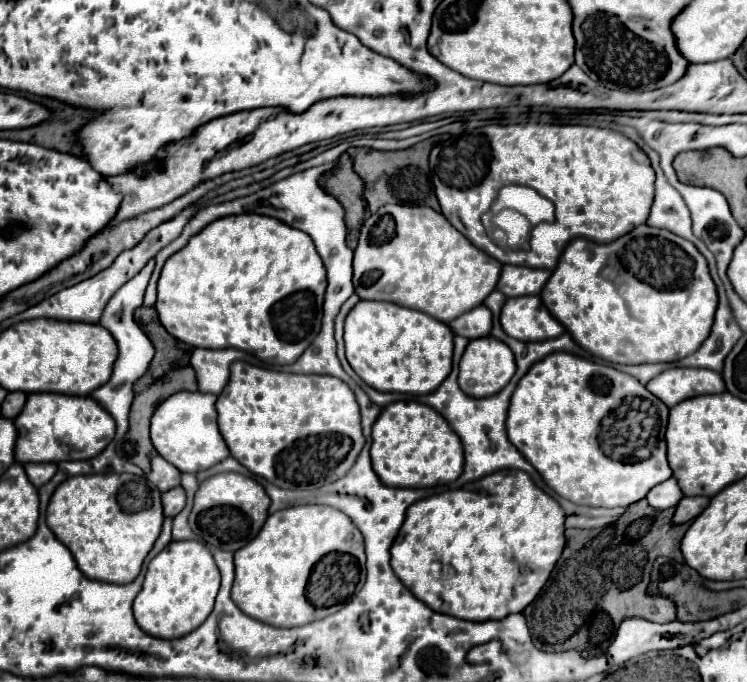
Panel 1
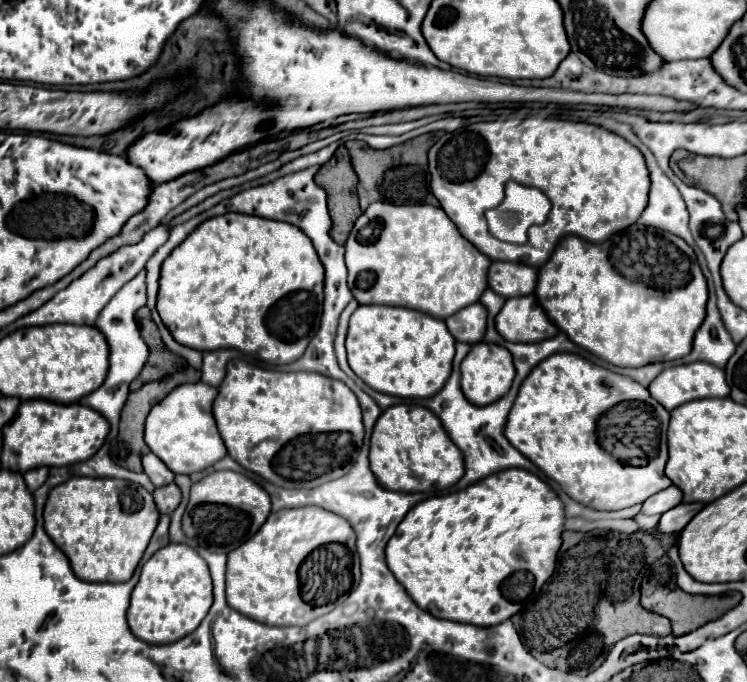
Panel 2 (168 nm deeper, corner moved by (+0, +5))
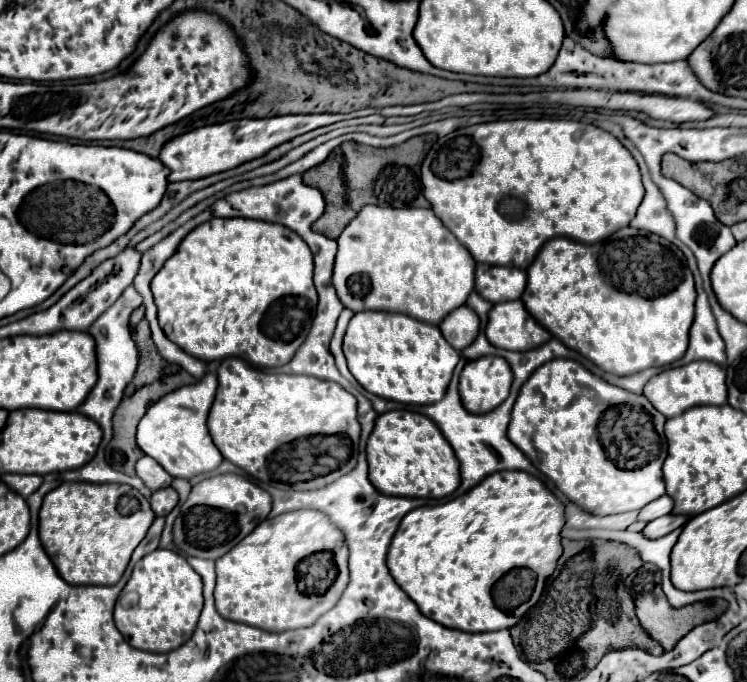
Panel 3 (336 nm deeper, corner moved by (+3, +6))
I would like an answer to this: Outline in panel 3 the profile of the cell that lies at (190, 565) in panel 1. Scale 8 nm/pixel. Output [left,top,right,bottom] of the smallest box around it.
[115,550,203,652]

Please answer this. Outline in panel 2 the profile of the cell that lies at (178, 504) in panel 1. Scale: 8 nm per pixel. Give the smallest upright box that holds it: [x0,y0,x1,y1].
[154,483,182,513]

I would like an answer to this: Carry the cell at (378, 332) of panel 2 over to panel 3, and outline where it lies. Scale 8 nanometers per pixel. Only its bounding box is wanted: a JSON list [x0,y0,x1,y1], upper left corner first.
[343,310,459,404]

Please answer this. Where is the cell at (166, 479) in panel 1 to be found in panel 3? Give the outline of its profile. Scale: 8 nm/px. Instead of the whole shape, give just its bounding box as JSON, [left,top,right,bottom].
[137,456,171,492]

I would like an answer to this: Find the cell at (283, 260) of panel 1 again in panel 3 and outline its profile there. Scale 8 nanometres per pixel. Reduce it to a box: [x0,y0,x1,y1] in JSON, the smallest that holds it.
[151,218,317,368]

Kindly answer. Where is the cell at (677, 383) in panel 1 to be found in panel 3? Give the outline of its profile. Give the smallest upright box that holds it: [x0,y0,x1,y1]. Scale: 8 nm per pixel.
[643,362,727,418]

